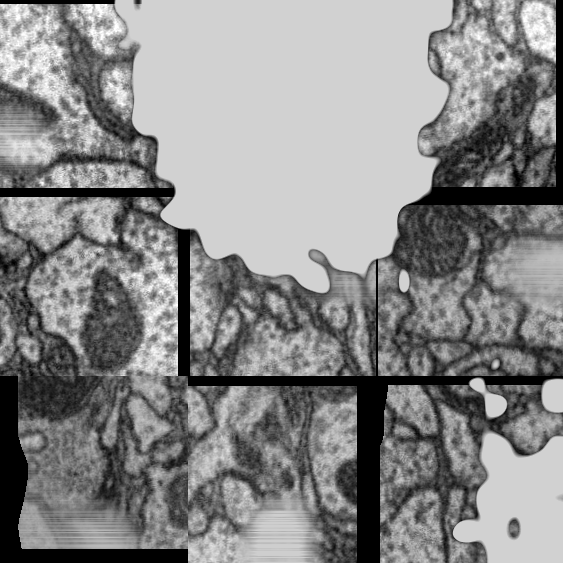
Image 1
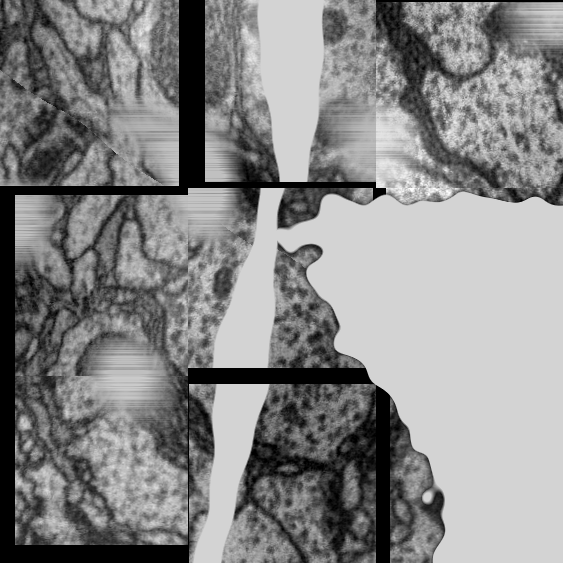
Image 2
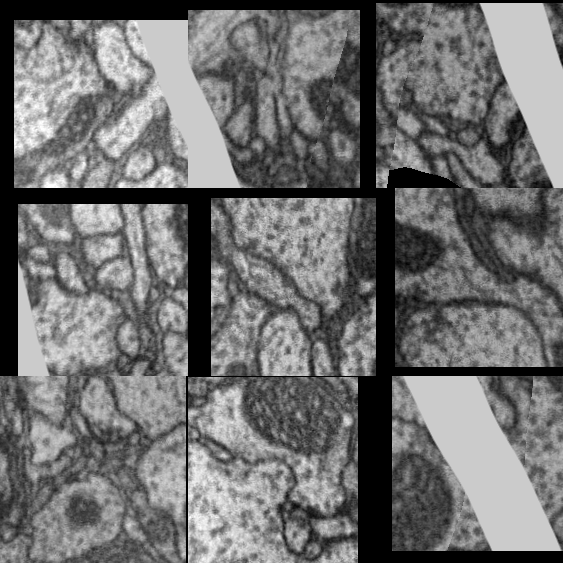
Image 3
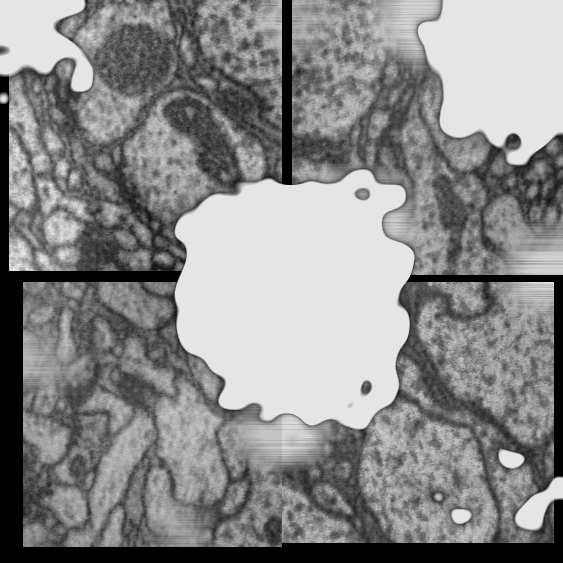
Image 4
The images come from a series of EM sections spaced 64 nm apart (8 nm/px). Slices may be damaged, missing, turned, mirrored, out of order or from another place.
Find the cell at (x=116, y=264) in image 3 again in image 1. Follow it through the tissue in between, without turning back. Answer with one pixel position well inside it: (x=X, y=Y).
(x=334, y=311)

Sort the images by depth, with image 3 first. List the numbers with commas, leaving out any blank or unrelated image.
3, 1, 2, 4

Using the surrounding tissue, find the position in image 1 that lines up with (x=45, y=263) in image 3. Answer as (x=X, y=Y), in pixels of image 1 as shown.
(x=259, y=306)

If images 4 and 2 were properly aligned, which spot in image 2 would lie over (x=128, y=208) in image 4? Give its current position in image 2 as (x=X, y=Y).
(x=85, y=490)

